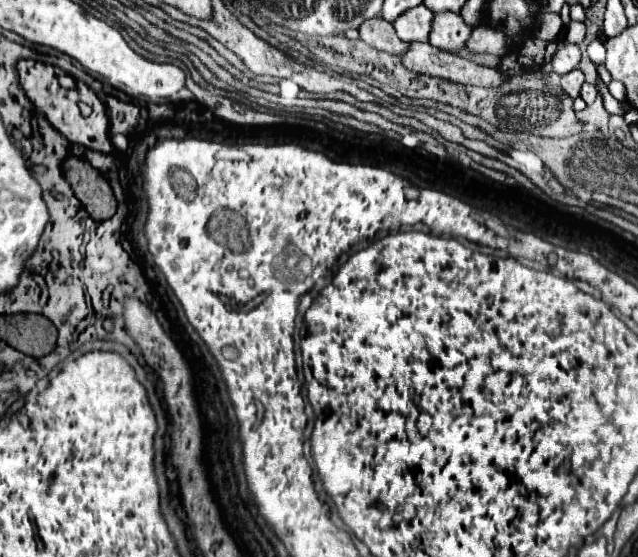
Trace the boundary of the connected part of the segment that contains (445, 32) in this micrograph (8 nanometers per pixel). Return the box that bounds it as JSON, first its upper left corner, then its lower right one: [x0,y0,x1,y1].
[430,11,470,49]

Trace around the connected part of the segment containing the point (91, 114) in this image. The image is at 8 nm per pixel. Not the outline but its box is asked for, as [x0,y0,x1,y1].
[16,59,110,151]

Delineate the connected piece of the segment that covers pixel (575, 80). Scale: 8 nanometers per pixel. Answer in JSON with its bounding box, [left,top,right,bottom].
[560,69,584,99]

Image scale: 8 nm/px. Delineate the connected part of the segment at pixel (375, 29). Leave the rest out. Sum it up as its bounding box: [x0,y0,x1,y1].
[358,19,410,55]

